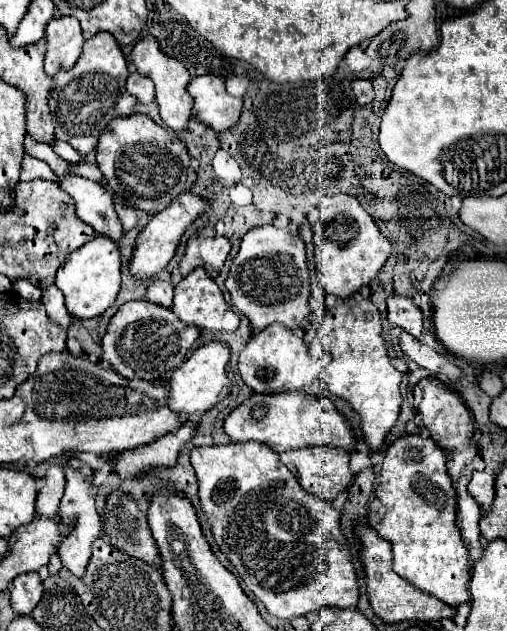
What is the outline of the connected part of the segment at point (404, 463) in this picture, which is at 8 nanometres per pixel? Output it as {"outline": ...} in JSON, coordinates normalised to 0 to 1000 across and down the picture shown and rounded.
{"outline":[[[840,686],[797,689],[761,712],[750,769],[742,775],[742,788],[726,800],[726,826],[750,851],[769,857],[777,873],[777,905],[789,914],[797,914],[821,933],[832,933],[836,940],[848,940],[899,965],[915,956],[931,959],[931,943],[923,937],[931,883],[927,867],[915,861],[907,835],[899,832],[899,775],[880,746],[876,715]]]}

